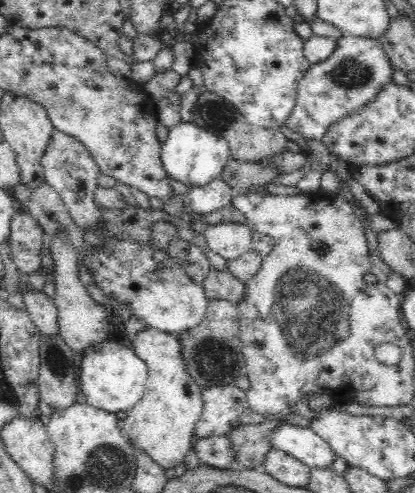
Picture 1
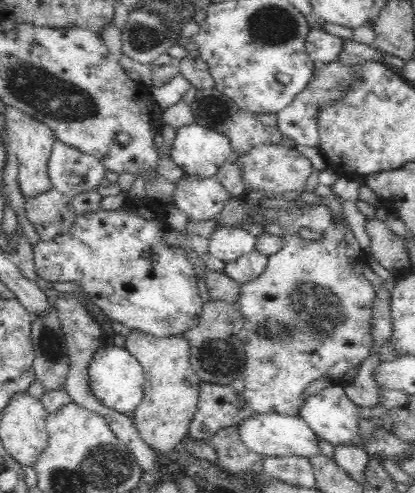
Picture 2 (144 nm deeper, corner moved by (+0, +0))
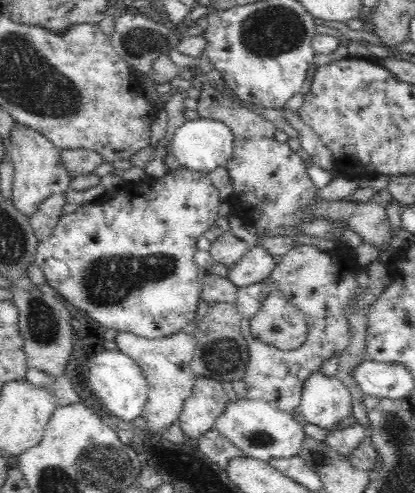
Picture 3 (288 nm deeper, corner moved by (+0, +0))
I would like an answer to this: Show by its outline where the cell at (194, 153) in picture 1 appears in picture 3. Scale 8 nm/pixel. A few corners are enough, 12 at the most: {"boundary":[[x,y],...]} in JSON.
{"boundary":[[212,118],[184,122],[170,148],[180,166],[210,174],[236,136]]}

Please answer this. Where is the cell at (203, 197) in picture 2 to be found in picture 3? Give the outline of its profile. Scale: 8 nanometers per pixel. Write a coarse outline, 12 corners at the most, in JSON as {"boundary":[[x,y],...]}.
{"boundary":[[186,166],[62,216],[34,262],[142,338],[188,330],[220,194]]}

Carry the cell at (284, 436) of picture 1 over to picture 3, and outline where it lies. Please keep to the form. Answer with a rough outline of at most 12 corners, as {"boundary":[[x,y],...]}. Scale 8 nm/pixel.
{"boundary":[[234,400],[214,430],[246,458],[298,456],[306,438],[294,416]]}

